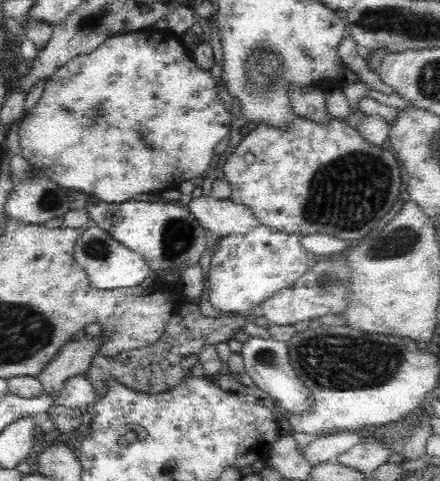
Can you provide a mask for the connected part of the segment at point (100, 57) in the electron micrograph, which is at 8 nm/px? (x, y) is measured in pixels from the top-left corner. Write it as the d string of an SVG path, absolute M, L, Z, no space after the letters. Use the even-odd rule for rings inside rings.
M146 29L134 31L126 34L119 34L108 38L104 44L101 44L92 52L77 55L76 58L69 59L61 68L45 82L40 100L33 106L19 124L20 146L22 147L22 156L35 169L48 175L56 185L66 190L78 190L94 196L100 201L106 203L124 203L130 201L137 194L162 192L168 190L178 190L176 186L184 182L191 181L199 176L205 177L208 166L212 162L212 155L216 144L226 138L233 130L232 113L224 107L224 102L216 92L215 79L210 71L200 69L192 54L186 53L179 40L180 36L166 29L160 29L152 34L146 32Z

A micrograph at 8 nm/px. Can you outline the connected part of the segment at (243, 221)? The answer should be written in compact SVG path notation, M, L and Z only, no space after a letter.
M200 196L193 198L188 205L189 213L196 218L196 221L205 228L206 233L222 238L226 235L246 235L253 227L260 226L252 210L245 205L234 203L230 199L214 199L212 196Z

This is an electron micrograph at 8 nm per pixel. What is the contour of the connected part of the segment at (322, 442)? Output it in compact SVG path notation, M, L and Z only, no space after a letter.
M340 432L325 434L304 448L303 457L311 465L336 461L337 457L362 441L360 433Z

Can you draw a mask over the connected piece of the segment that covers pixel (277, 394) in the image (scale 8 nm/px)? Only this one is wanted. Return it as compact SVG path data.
M247 336L242 342L241 355L244 359L245 371L251 376L253 382L269 394L269 397L280 404L289 414L293 411L303 411L311 403L309 390L296 376L292 363L288 358L288 345L284 341L275 339L262 339L261 337Z

